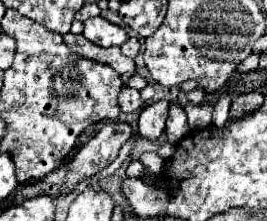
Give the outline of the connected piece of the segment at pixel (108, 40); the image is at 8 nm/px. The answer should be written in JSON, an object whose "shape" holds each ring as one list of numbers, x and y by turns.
{"shape":[[102,16,86,20,82,36,86,36,92,44,104,46,104,48,122,46,128,40,128,34,124,32,124,28,108,22,108,20,104,20]]}

